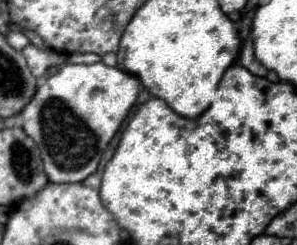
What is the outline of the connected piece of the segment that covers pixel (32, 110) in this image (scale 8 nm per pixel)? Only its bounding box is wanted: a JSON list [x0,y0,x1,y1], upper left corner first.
[20,63,140,183]

